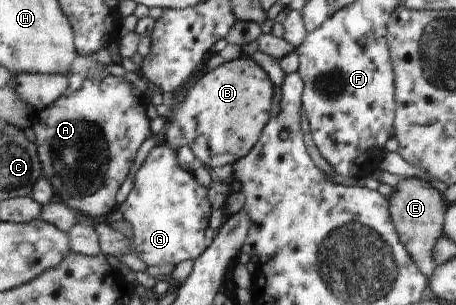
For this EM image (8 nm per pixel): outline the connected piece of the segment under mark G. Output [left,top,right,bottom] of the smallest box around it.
[117,145,211,265]

